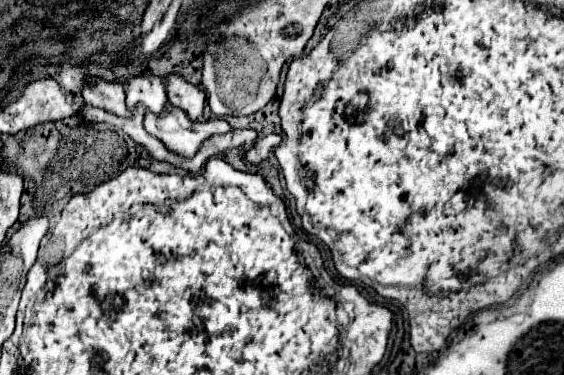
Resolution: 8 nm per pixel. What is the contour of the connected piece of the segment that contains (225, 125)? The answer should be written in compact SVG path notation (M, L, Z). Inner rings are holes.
M170 107L166 113L162 113L158 117L150 111L146 111L144 129L150 135L158 137L166 145L166 149L170 149L172 153L178 153L180 157L190 159L198 153L198 149L200 149L200 145L204 145L204 141L208 141L212 135L230 133L232 125L224 119L192 123L184 111L180 111L178 107Z

